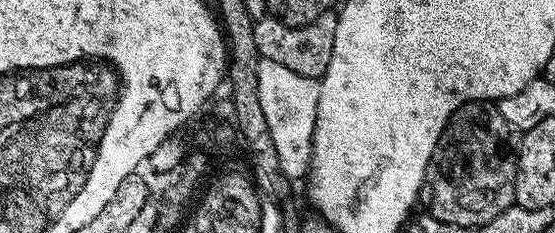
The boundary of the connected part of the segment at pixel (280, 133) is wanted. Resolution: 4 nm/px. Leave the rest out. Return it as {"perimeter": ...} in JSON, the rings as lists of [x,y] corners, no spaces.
{"perimeter":[[[261,58],[258,64],[258,95],[270,136],[274,141],[279,167],[292,182],[307,175],[312,159],[313,130],[316,125],[316,100],[319,81],[301,77],[286,66]]]}

